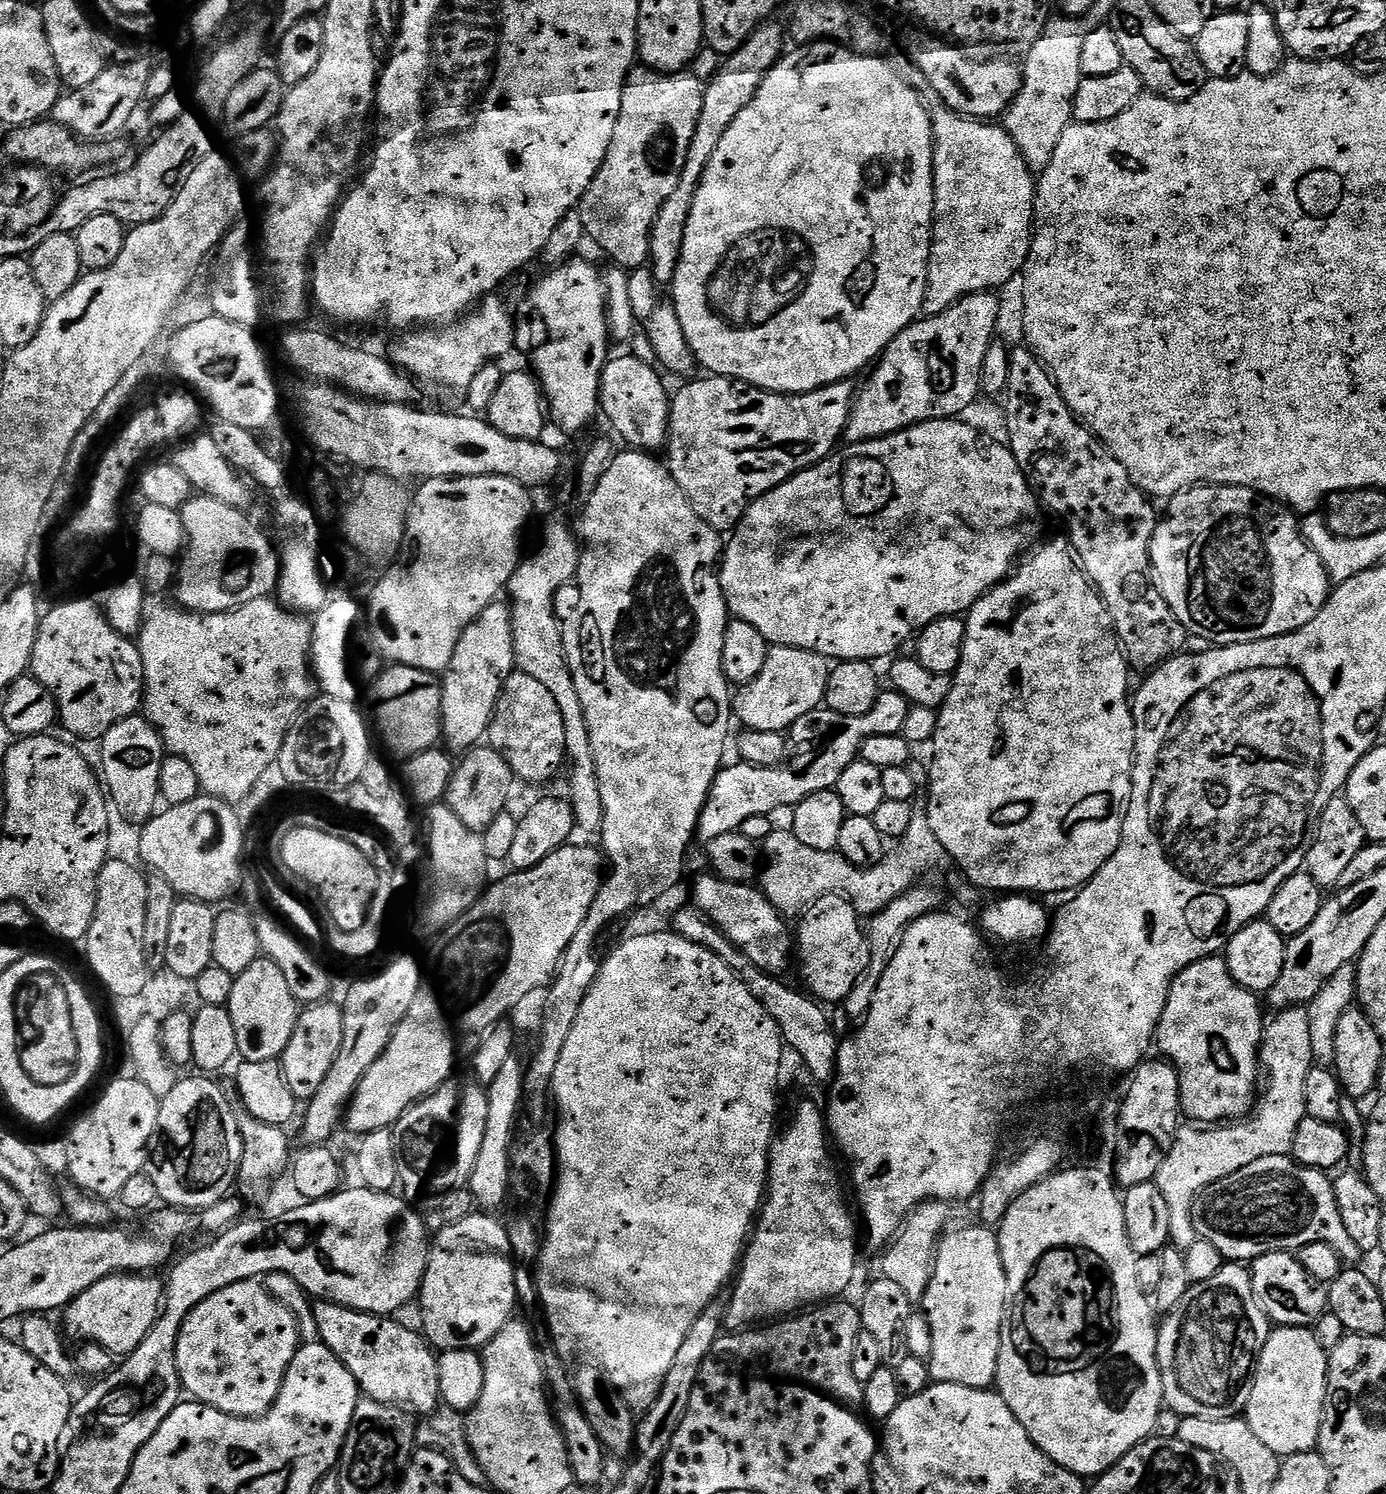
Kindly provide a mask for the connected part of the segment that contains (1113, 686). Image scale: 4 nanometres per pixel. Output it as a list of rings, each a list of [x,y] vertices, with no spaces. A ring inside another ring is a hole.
[[[1064,538],[1052,540],[1045,548],[1039,548],[1019,565],[1015,574],[989,590],[966,613],[962,662],[952,676],[952,689],[946,702],[938,710],[938,726],[934,737],[936,753],[932,756],[932,769],[928,772],[928,817],[938,842],[942,842],[954,864],[968,875],[965,876],[967,883],[981,890],[997,888],[1000,894],[1071,893],[1083,888],[1096,877],[1114,850],[1118,850],[1124,814],[1132,798],[1130,777],[1136,758],[1136,720],[1132,716],[1130,688],[1128,692],[1128,658],[1116,636],[1112,615],[1108,613],[1104,599],[1088,579],[1077,557],[1069,551],[1069,541]]]

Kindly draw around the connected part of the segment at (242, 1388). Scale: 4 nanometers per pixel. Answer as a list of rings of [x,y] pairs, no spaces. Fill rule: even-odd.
[[[259,1279],[243,1280],[234,1286],[226,1286],[222,1290],[218,1290],[214,1294],[207,1296],[206,1299],[188,1315],[180,1328],[178,1346],[176,1347],[176,1365],[178,1366],[178,1374],[180,1375],[183,1391],[187,1393],[187,1395],[189,1392],[189,1394],[192,1395],[189,1397],[191,1397],[193,1401],[205,1404],[211,1408],[217,1408],[231,1416],[264,1416],[270,1410],[272,1403],[278,1398],[278,1394],[282,1390],[282,1382],[286,1378],[286,1370],[290,1366],[294,1354],[300,1349],[301,1343],[300,1324],[294,1318],[291,1308],[286,1304],[277,1302],[276,1299],[264,1289],[264,1285]]]

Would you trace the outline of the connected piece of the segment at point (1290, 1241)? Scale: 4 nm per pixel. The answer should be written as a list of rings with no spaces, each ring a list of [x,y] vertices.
[[[1291,1155],[1258,1158],[1258,1162],[1250,1162],[1250,1166],[1238,1170],[1238,1174],[1230,1174],[1230,1178],[1213,1184],[1204,1193],[1194,1212],[1197,1237],[1217,1247],[1228,1262],[1251,1262],[1271,1252],[1296,1254],[1302,1246],[1310,1246],[1310,1242],[1327,1242],[1338,1250],[1341,1260],[1356,1262],[1362,1254],[1342,1223],[1342,1214],[1338,1214],[1338,1202],[1332,1189],[1333,1181],[1328,1179],[1317,1168],[1296,1163]]]

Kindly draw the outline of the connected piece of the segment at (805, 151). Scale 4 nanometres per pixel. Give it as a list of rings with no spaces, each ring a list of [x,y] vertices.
[[[815,40],[815,41],[814,41],[814,42],[813,42],[813,44],[802,44],[802,45],[799,45],[799,46],[796,46],[796,47],[793,47],[793,48],[792,48],[792,49],[791,49],[791,50],[788,50],[788,51],[785,51],[785,53],[784,53],[784,55],[783,55],[783,56],[781,56],[781,58],[780,58],[780,60],[779,60],[779,62],[778,62],[778,63],[776,63],[776,64],[775,64],[775,66],[774,66],[774,67],[773,67],[773,68],[771,68],[771,69],[770,69],[770,71],[768,71],[768,73],[767,73],[767,74],[766,74],[766,78],[765,78],[765,79],[764,79],[764,81],[763,81],[763,82],[762,82],[762,86],[758,86],[758,90],[757,90],[757,91],[756,91],[756,93],[755,93],[755,94],[754,94],[754,98],[753,98],[753,99],[752,99],[752,100],[751,100],[751,102],[749,102],[749,103],[748,103],[748,105],[747,105],[747,106],[746,106],[746,110],[742,110],[742,114],[738,114],[738,118],[734,118],[734,122],[730,122],[730,130],[726,130],[726,134],[722,134],[722,142],[718,142],[718,150],[714,150],[714,154],[713,154],[713,155],[712,155],[712,157],[711,157],[711,158],[710,158],[710,166],[706,166],[706,174],[705,174],[705,175],[704,175],[704,177],[703,177],[703,178],[702,178],[702,182],[701,182],[701,183],[700,183],[700,185],[699,185],[699,186],[698,186],[698,194],[697,194],[697,195],[696,195],[696,197],[695,197],[695,198],[694,198],[694,206],[693,206],[693,207],[692,207],[692,209],[691,209],[691,210],[690,210],[690,222],[686,222],[686,238],[685,238],[685,239],[684,239],[684,241],[683,241],[683,242],[682,242],[682,254],[681,254],[681,255],[680,255],[680,261],[679,261],[679,262],[678,262],[678,270],[677,270],[677,271],[676,271],[676,277],[674,277],[674,279],[673,279],[673,280],[672,280],[672,283],[671,283],[671,285],[670,285],[670,291],[672,291],[672,296],[670,296],[670,300],[671,300],[671,303],[673,303],[673,304],[675,304],[675,305],[676,305],[676,313],[677,313],[677,314],[678,314],[678,322],[682,322],[682,332],[683,332],[683,333],[684,333],[684,334],[686,334],[686,340],[687,340],[687,342],[688,342],[688,344],[689,344],[689,346],[691,346],[691,347],[692,347],[692,355],[693,355],[693,356],[695,356],[695,358],[696,358],[696,362],[697,362],[697,365],[699,365],[699,367],[700,367],[700,368],[701,368],[701,369],[702,369],[702,368],[703,368],[703,367],[704,367],[704,368],[708,368],[708,369],[704,369],[704,370],[707,370],[707,371],[708,371],[708,372],[709,372],[709,373],[711,373],[711,375],[713,375],[713,376],[731,376],[731,377],[732,377],[732,379],[733,379],[733,380],[742,380],[742,381],[744,381],[744,383],[746,383],[746,384],[751,384],[751,385],[752,385],[752,387],[754,387],[754,388],[764,388],[764,389],[765,389],[765,390],[767,390],[767,391],[768,391],[768,392],[783,392],[783,393],[785,393],[785,394],[795,394],[795,393],[798,393],[798,392],[812,392],[812,391],[813,391],[813,390],[815,390],[815,388],[821,388],[821,386],[823,386],[823,385],[824,385],[824,384],[833,384],[833,383],[834,383],[834,382],[838,382],[838,381],[839,381],[839,380],[847,380],[847,379],[849,379],[849,378],[852,378],[852,377],[855,377],[855,375],[854,375],[854,374],[855,374],[855,372],[860,372],[860,371],[862,371],[862,370],[863,370],[863,368],[864,368],[864,367],[866,367],[866,368],[865,368],[865,369],[867,369],[867,368],[868,368],[868,367],[869,367],[869,365],[871,365],[871,364],[872,364],[872,363],[873,363],[873,362],[875,362],[875,361],[877,361],[877,360],[879,360],[879,359],[880,359],[880,357],[881,357],[881,356],[883,356],[883,355],[884,355],[884,352],[885,352],[885,351],[886,351],[886,350],[887,350],[887,349],[888,349],[888,347],[889,347],[889,346],[890,346],[890,342],[894,342],[894,338],[895,338],[895,337],[896,337],[896,336],[897,336],[897,335],[898,335],[898,334],[902,334],[902,330],[906,330],[906,329],[907,329],[907,328],[908,328],[908,327],[910,327],[910,325],[912,325],[912,323],[913,323],[913,322],[914,322],[914,321],[916,321],[916,319],[917,319],[917,318],[918,318],[918,317],[919,317],[919,316],[920,316],[920,315],[921,315],[921,313],[923,313],[923,302],[924,302],[924,299],[925,299],[925,298],[926,298],[926,294],[927,294],[927,293],[928,293],[928,263],[929,263],[929,262],[930,262],[930,246],[931,246],[931,245],[932,245],[932,215],[933,215],[933,214],[934,214],[934,142],[933,142],[933,141],[932,141],[932,114],[931,114],[931,111],[930,111],[930,108],[929,108],[929,105],[928,105],[928,104],[927,104],[927,103],[926,103],[926,101],[925,101],[925,99],[924,99],[924,97],[923,97],[923,95],[921,95],[921,93],[918,93],[918,92],[915,92],[915,90],[914,90],[914,89],[912,89],[912,88],[911,88],[911,86],[910,86],[910,85],[908,85],[908,83],[906,83],[906,81],[904,81],[904,80],[903,80],[903,78],[901,78],[901,76],[899,76],[899,75],[898,75],[898,74],[897,74],[897,72],[895,72],[895,70],[893,70],[893,68],[891,68],[891,66],[889,66],[889,65],[888,65],[888,61],[887,61],[887,59],[884,59],[884,58],[881,58],[881,60],[879,60],[879,58],[878,58],[878,56],[879,56],[879,55],[876,55],[876,54],[873,54],[873,55],[870,55],[870,56],[862,56],[862,55],[860,55],[860,53],[859,53],[859,52],[857,52],[857,51],[855,51],[855,50],[853,50],[853,49],[852,49],[852,48],[851,48],[851,47],[848,47],[848,46],[845,46],[845,45],[844,45],[844,44],[843,44],[843,43],[840,43],[840,42],[833,42],[833,41],[830,41],[830,40]]]

